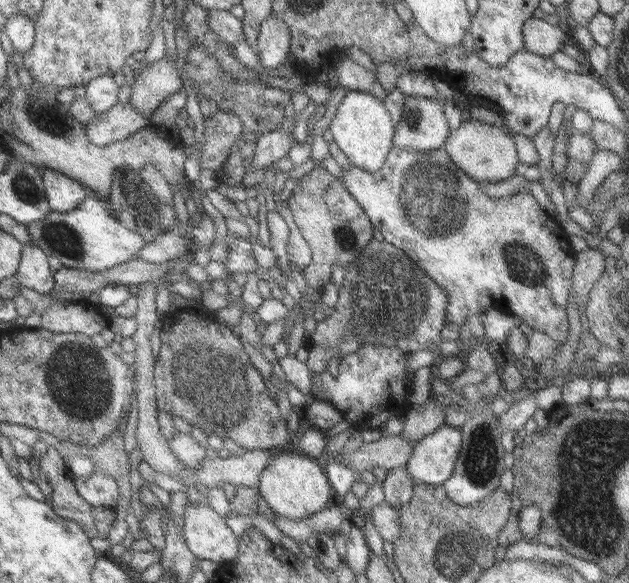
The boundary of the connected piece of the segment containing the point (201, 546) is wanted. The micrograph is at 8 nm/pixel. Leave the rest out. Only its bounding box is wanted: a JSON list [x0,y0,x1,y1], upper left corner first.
[183,504,240,564]

